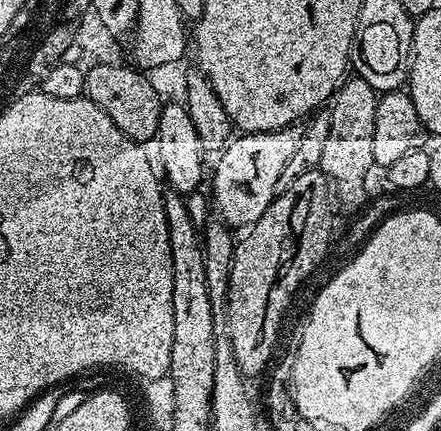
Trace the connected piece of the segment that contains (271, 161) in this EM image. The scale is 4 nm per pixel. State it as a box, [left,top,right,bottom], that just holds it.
[209,124,303,230]

